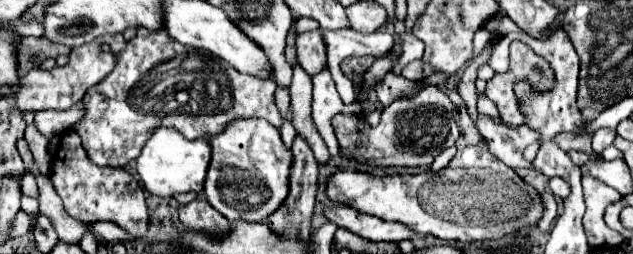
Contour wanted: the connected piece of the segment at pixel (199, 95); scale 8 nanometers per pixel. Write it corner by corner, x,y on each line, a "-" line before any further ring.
138,28
138,34
136,34
136,36
126,44
126,48
118,54
118,60
116,60
114,70
112,70
98,86
94,86
94,88
90,88
90,90
86,92
86,96
84,96
86,116
74,126
74,130
78,130
78,134
80,134
80,138
82,138
82,146
86,148
88,156
90,156
90,160
92,160
94,164
120,168
120,166
126,166
130,160
136,160
136,158
138,158
138,154
140,154
142,146
146,144
146,140
150,138
150,134
152,134
156,128
160,128
160,126
178,128
178,130
184,134
184,138
188,138
188,140
198,140
198,138
204,138
204,136
220,134
230,122
242,120
242,118
264,118
264,120
268,120
272,126
282,126
282,116
280,116
280,112
278,112
278,108
276,108
276,104
274,104
274,92
276,92
276,82
274,82
274,80
262,82
260,78
250,78
248,74
238,74
238,72
236,72
228,62
224,62
222,58
218,58
218,56
214,56
214,54
210,54
210,52
206,54
206,52
202,52
202,50
196,50
196,48
190,48
190,46
182,46
180,42
172,40
172,38
168,36
168,32
164,32
164,30
162,30
162,32
150,34
146,28

